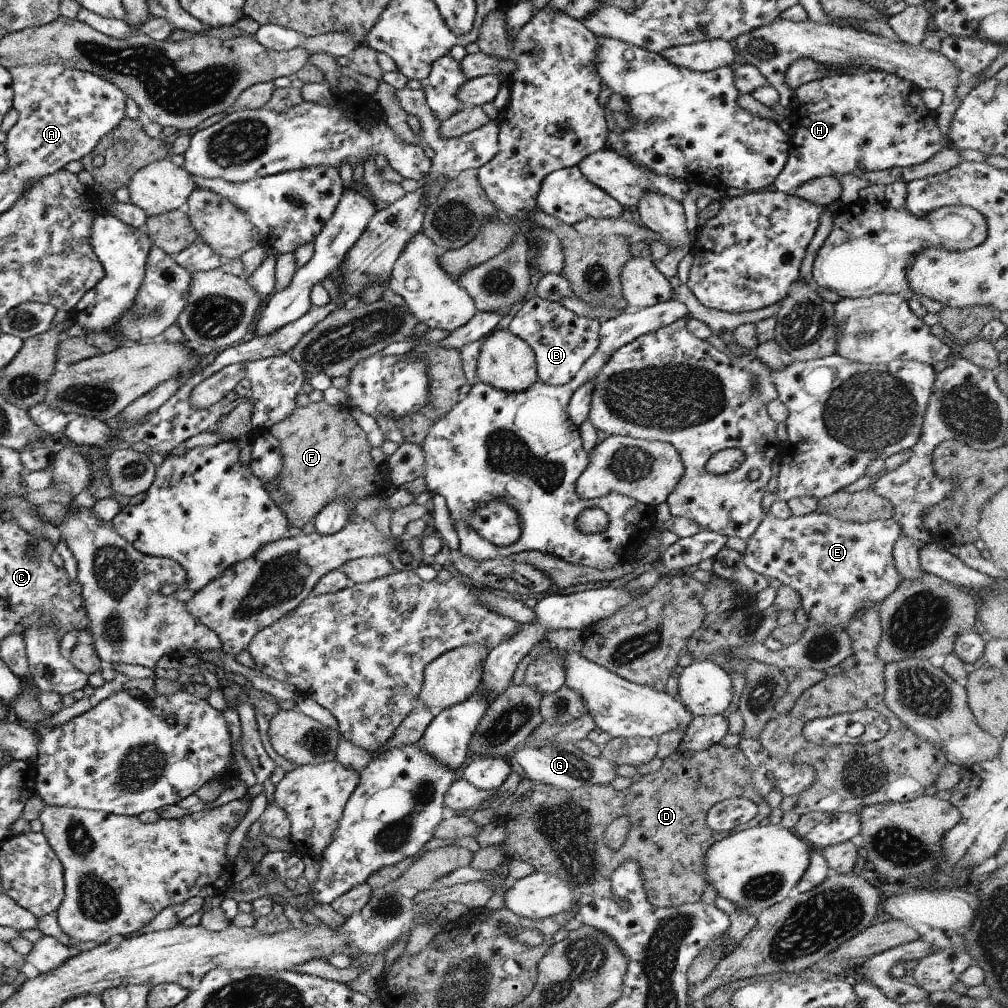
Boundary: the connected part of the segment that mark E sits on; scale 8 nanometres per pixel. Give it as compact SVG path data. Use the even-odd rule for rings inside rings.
M768 511L764 514L763 519L759 522L755 533L746 541L745 552L741 554L742 564L751 572L761 574L763 577L770 579L774 578L779 581L781 585L786 585L792 590L795 590L800 597L800 607L805 611L808 616L809 624L823 625L829 627L839 627L845 630L848 621L851 618L859 615L861 610L872 606L873 604L883 601L891 592L894 592L901 582L898 573L895 571L892 562L892 549L893 544L902 536L902 531L897 520L891 517L888 520L873 520L867 523L858 523L856 521L832 519L831 516L824 515L814 511L807 515L790 515L787 519L777 519L772 516Z

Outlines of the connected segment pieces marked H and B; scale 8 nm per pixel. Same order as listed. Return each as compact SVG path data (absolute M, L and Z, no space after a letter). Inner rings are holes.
M882 71L866 74L823 76L801 84L791 91L793 136L787 140L787 159L772 189L793 195L805 182L820 177L841 177L845 174L860 177L867 172L878 172L891 168L908 168L926 162L946 146L942 139L935 113L927 110L918 90L906 81Z
M541 298L523 302L507 326L511 335L523 340L533 352L537 379L544 384L565 385L579 371L583 362L597 349L601 322L573 315L559 303Z

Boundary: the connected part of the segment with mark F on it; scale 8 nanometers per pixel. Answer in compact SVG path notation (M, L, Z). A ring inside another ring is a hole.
M323 400L317 403L310 402L303 408L295 408L287 417L274 423L268 432L280 443L283 467L280 478L276 479L273 485L265 485L264 488L290 526L301 529L324 505L336 497L345 497L348 500L349 522L355 522L358 519L353 515L353 506L357 501L373 494L380 495L381 490L389 493L393 488L387 478L385 467L374 464L371 459L369 454L371 447L366 435L345 408L329 406Z

